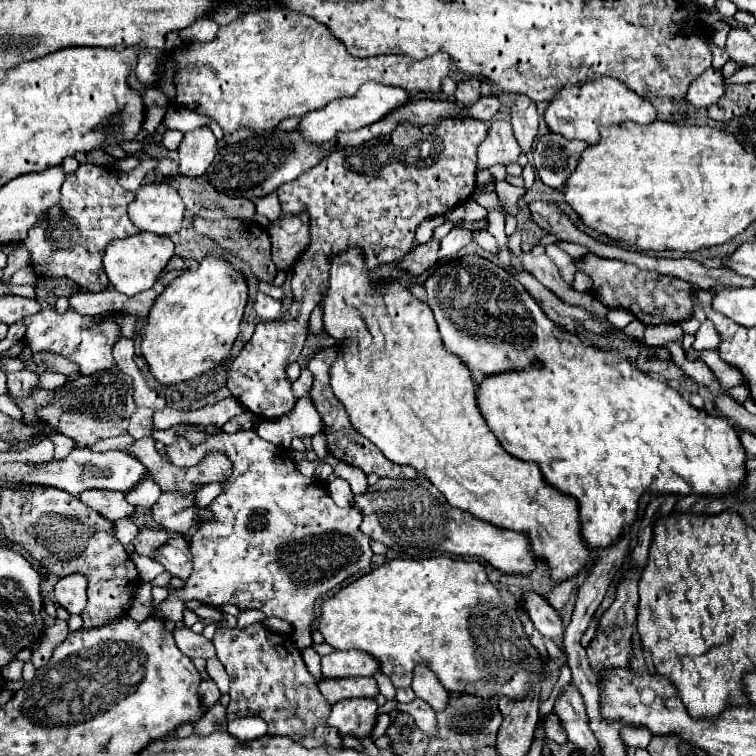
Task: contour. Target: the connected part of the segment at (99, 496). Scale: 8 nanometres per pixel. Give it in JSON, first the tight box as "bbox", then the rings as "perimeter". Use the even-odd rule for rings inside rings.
{"bbox":[80,489,134,521],"perimeter":[[[88,489],[84,493],[80,493],[80,501],[92,509],[96,509],[98,513],[102,513],[104,517],[116,521],[122,519],[126,515],[130,515],[134,511],[132,505],[126,503],[124,493],[120,491],[108,491],[108,489]]]}

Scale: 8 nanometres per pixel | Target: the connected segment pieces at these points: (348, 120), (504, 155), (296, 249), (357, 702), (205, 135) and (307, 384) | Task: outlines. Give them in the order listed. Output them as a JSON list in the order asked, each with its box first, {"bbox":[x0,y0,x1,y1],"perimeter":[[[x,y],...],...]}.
[{"bbox":[298,83,408,145],"perimeter":[[[364,83],[356,91],[356,95],[336,99],[318,111],[306,113],[300,119],[298,131],[308,143],[324,145],[328,141],[332,141],[342,131],[356,131],[360,127],[366,127],[366,125],[372,125],[372,123],[384,119],[392,109],[396,109],[398,105],[402,105],[406,101],[408,101],[408,93],[404,93],[404,89],[400,89],[400,87],[388,87],[388,85],[380,85],[380,83]]]},{"bbox":[478,121,520,169],"perimeter":[[[494,121],[488,137],[478,147],[478,167],[488,169],[494,165],[514,163],[520,155],[520,145],[512,133],[512,125],[508,121]]]},{"bbox":[268,213,310,273],"perimeter":[[[308,213],[280,215],[268,227],[268,235],[272,239],[274,265],[290,273],[298,257],[310,245],[310,217]]]},{"bbox":[328,699,378,735],"perimeter":[[[348,699],[348,701],[338,701],[332,705],[332,713],[328,717],[328,725],[336,727],[342,735],[370,735],[374,727],[374,717],[376,717],[378,705],[374,699]]]},{"bbox":[178,125,216,177],"perimeter":[[[208,125],[184,133],[182,143],[178,145],[180,173],[186,177],[204,175],[214,155],[216,155],[216,137]]]},{"bbox":[294,369,312,397],"perimeter":[[[302,369],[302,375],[294,381],[294,393],[296,393],[296,397],[308,395],[310,387],[312,387],[312,373],[310,373],[310,369]]]}]

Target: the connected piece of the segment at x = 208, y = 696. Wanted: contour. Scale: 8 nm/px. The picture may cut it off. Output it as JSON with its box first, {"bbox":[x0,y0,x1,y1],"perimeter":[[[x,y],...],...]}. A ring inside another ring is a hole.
{"bbox":[198,679,220,707],"perimeter":[[[204,679],[198,687],[198,693],[200,693],[200,699],[204,701],[204,707],[212,707],[220,699],[220,691],[212,679]]]}

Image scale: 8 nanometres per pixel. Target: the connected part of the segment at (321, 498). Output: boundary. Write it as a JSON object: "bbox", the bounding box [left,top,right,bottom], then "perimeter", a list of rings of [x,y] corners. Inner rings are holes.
{"bbox":[152,431,372,649],"perimeter":[[[236,431],[236,433],[218,433],[204,441],[202,445],[190,445],[186,439],[178,437],[176,445],[166,447],[170,461],[180,467],[192,467],[200,463],[200,459],[208,451],[224,451],[234,465],[232,479],[226,481],[226,489],[210,503],[214,511],[214,521],[204,523],[192,537],[196,543],[196,557],[194,557],[194,573],[188,579],[184,589],[174,589],[170,585],[170,575],[164,571],[160,573],[152,585],[164,587],[170,591],[168,599],[160,605],[152,607],[152,617],[160,621],[182,621],[182,611],[188,601],[198,599],[212,607],[222,605],[236,605],[238,609],[260,609],[268,617],[278,617],[294,625],[294,641],[298,649],[312,645],[312,623],[314,623],[314,605],[316,601],[326,595],[332,587],[340,585],[354,573],[366,573],[370,569],[372,549],[370,539],[360,531],[362,513],[358,507],[340,509],[330,499],[328,487],[322,485],[316,477],[304,477],[296,467],[290,451],[284,447],[272,445],[256,435],[256,431]]]}

